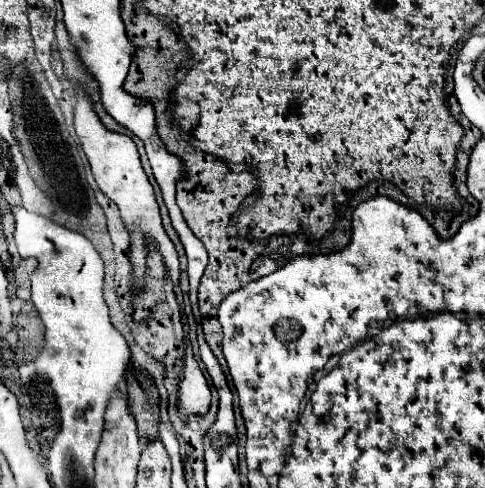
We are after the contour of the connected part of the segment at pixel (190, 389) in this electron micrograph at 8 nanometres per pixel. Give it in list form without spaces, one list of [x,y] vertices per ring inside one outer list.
[[[189,356],[185,364],[185,374],[181,380],[181,392],[179,392],[179,414],[185,420],[189,414],[207,414],[211,404],[211,392],[207,386],[207,380],[195,362],[193,356]]]

